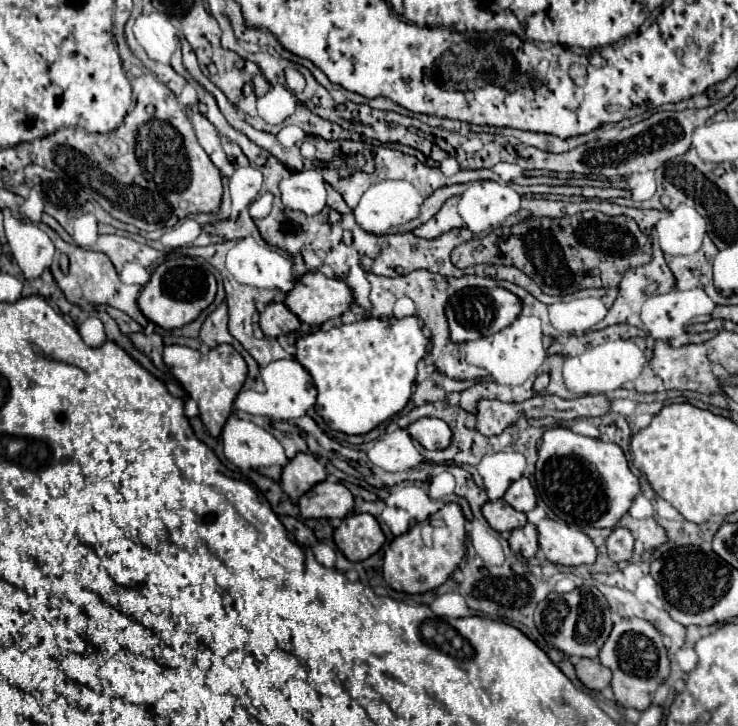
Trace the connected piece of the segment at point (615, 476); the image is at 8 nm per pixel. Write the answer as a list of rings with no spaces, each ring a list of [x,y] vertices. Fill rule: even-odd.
[[[570,428],[546,430],[534,476],[536,490],[550,510],[566,524],[578,528],[614,528],[640,494],[640,482],[630,472],[618,444],[586,438]]]

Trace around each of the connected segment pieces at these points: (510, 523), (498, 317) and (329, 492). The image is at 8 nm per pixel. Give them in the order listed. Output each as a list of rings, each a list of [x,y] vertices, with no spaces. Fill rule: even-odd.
[[[504,500],[486,502],[482,506],[482,514],[496,532],[512,532],[512,530],[522,528],[526,524],[526,514],[514,510]]]
[[[464,288],[448,298],[446,302],[446,318],[450,326],[450,340],[452,342],[470,342],[478,340],[480,336],[496,334],[498,330],[510,326],[520,316],[522,304],[518,296],[504,288],[492,288],[492,290],[478,290],[478,288]]]
[[[320,482],[300,496],[298,508],[302,518],[346,518],[354,508],[354,496],[340,482]]]

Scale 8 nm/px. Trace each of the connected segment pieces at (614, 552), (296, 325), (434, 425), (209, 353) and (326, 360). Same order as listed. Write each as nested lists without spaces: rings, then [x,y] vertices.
[[[614,528],[612,534],[606,540],[608,546],[608,556],[614,562],[626,562],[632,556],[634,550],[634,538],[630,534],[630,530],[626,528]]]
[[[268,304],[260,314],[260,328],[266,336],[278,338],[300,330],[300,318],[292,314],[284,304]]]
[[[420,418],[412,422],[406,430],[426,450],[442,450],[450,446],[450,440],[452,440],[450,426],[440,418]]]
[[[220,344],[214,350],[192,350],[186,346],[166,346],[164,364],[170,368],[172,376],[182,384],[182,388],[196,400],[200,418],[212,436],[220,436],[228,416],[232,414],[232,404],[246,380],[246,362],[230,346]]]
[[[408,316],[402,320],[366,318],[360,322],[332,328],[328,332],[318,330],[300,336],[296,340],[296,360],[308,370],[314,380],[314,388],[318,390],[316,412],[332,430],[352,436],[374,430],[378,424],[386,422],[408,404],[416,378],[416,364],[426,356],[428,342],[430,340],[422,334],[422,324],[416,316]]]

